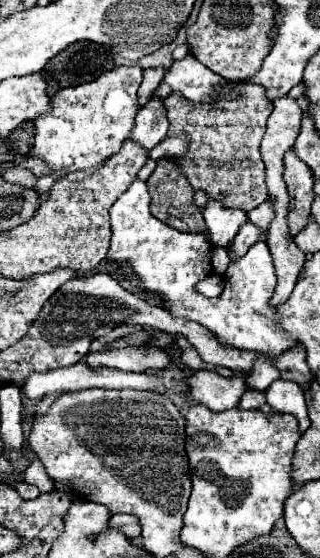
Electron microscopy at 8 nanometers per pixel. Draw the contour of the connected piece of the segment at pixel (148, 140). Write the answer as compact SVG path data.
M153 96L149 100L149 106L139 110L133 134L129 134L127 140L137 142L143 150L151 150L167 136L167 130L169 122L165 116L165 106L161 100L157 100L157 96Z

